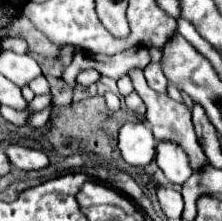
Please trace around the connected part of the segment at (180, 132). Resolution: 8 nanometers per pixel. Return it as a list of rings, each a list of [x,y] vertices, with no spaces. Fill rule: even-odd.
[[[130,71],[128,73],[132,77],[132,83],[134,83],[134,89],[136,93],[142,97],[142,101],[146,103],[146,121],[156,137],[156,141],[178,141],[178,145],[182,145],[182,149],[186,149],[188,157],[190,157],[190,167],[192,169],[198,169],[198,165],[202,165],[202,161],[206,161],[206,155],[202,153],[202,147],[194,135],[194,127],[192,127],[192,115],[190,115],[190,109],[184,105],[184,103],[178,103],[174,99],[170,99],[168,95],[164,93],[156,93],[148,87],[146,79],[144,79],[144,73],[142,71]]]

